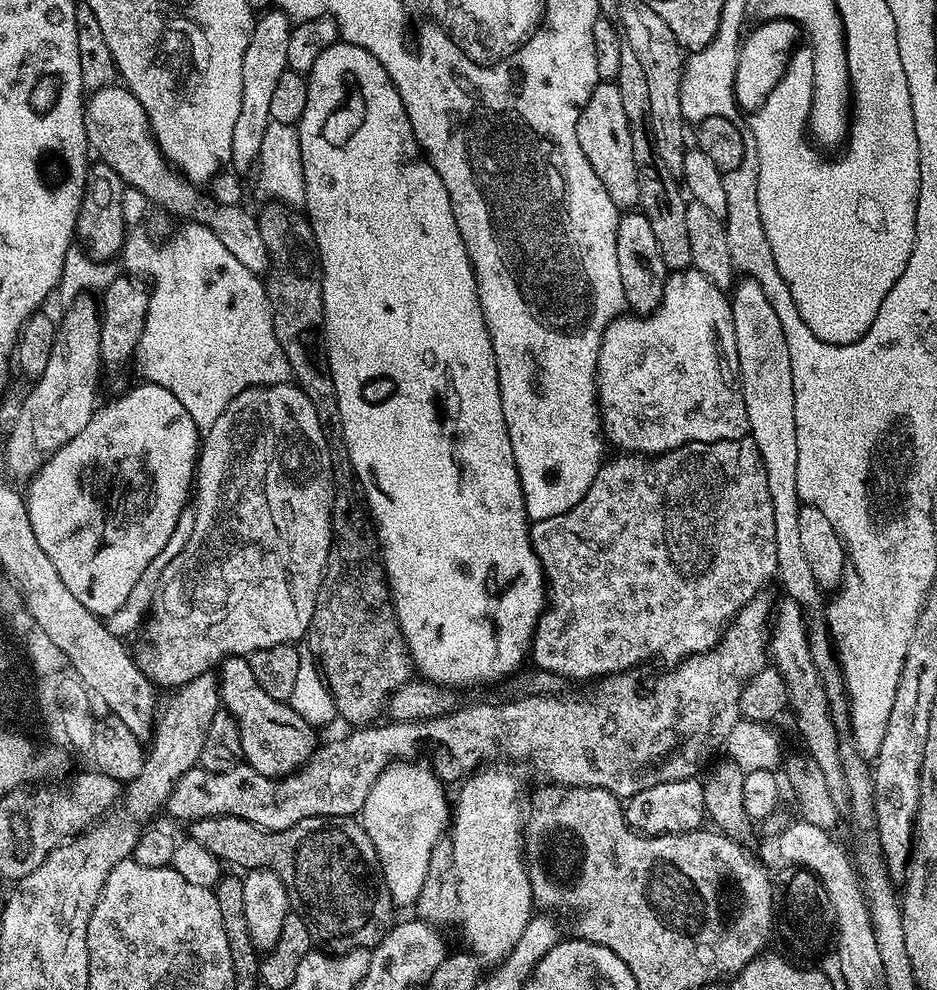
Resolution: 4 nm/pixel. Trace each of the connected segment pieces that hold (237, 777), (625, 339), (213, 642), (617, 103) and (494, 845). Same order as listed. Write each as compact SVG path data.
M739 612L736 619L725 628L724 636L716 643L716 647L697 654L696 662L690 666L677 663L669 667L672 668L669 672L640 672L644 670L639 667L630 668L627 672L613 672L607 677L608 689L605 692L588 692L585 696L524 694L519 697L521 700L512 700L509 704L468 704L465 708L460 706L444 716L429 720L398 720L387 722L381 728L357 727L352 730L357 732L341 740L321 743L303 767L297 768L291 775L279 778L263 776L247 766L231 768L225 772L207 772L195 766L177 778L168 795L166 811L183 822L201 820L206 816L237 816L266 832L286 830L302 818L355 817L363 813L366 798L385 768L397 758L415 757L412 755L424 743L432 747L431 767L444 782L459 781L477 766L491 761L488 760L491 756L501 752L512 760L529 760L548 779L545 781L553 785L601 788L610 790L610 794L615 796L631 798L662 782L693 779L697 775L696 771L700 767L703 769L719 748L721 751L725 747L730 730L734 730L734 726L742 719L740 699L744 687L770 660L770 652L760 652L760 660L748 660L748 656L752 656L752 644L756 644L756 628L752 628L752 624L748 624L748 620L744 620L744 615Z
M695 267L669 275L664 301L652 313L621 314L612 321L604 332L596 374L603 431L625 453L659 454L683 444L743 440L749 435L732 302L725 289Z
M285 382L282 384L262 384L255 388L247 388L242 390L242 394L238 394L226 406L226 410L222 410L222 414L218 414L218 418L214 422L214 426L210 426L202 436L202 443L198 453L196 462L196 474L194 477L194 534L190 534L190 542L186 542L186 546L176 555L170 562L170 566L166 566L166 570L162 570L160 582L156 589L156 599L150 605L150 615L146 620L146 628L148 624L149 644L138 653L138 663L141 671L148 676L153 685L159 686L161 689L170 688L169 690L177 690L184 684L190 682L191 679L199 675L207 673L212 667L212 660L217 662L223 661L225 658L244 658L258 650L266 650L266 646L278 646L279 644L296 644L303 641L308 635L308 627L310 626L310 618L314 614L315 600L318 598L319 586L323 582L324 567L327 564L327 555L330 554L331 546L331 510L332 510L332 463L330 462L330 450L326 450L326 434L322 434L322 425L318 423L318 413L314 411L314 402L310 402L310 398L295 383Z
M601 82L596 85L586 106L580 111L576 133L582 150L602 178L617 208L635 209L640 204L641 164L635 158L631 124L627 118L622 92L616 82Z
M492 766L473 771L459 785L460 797L454 800L450 839L454 850L454 870L458 870L459 919L464 920L464 936L469 944L467 947L481 965L497 966L512 953L514 946L518 946L522 930L526 930L532 921L534 901L526 867L526 808L520 805L520 780L504 768L488 767Z

